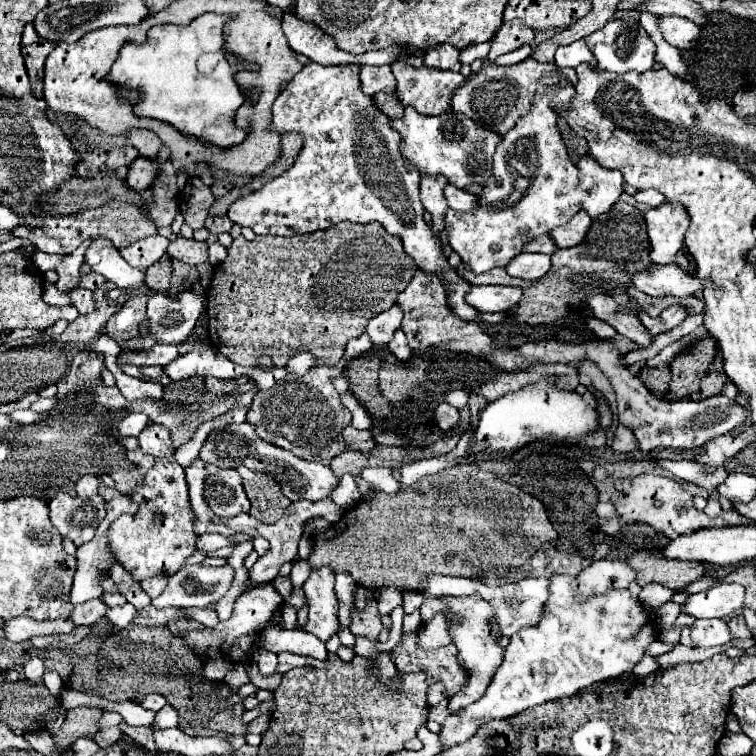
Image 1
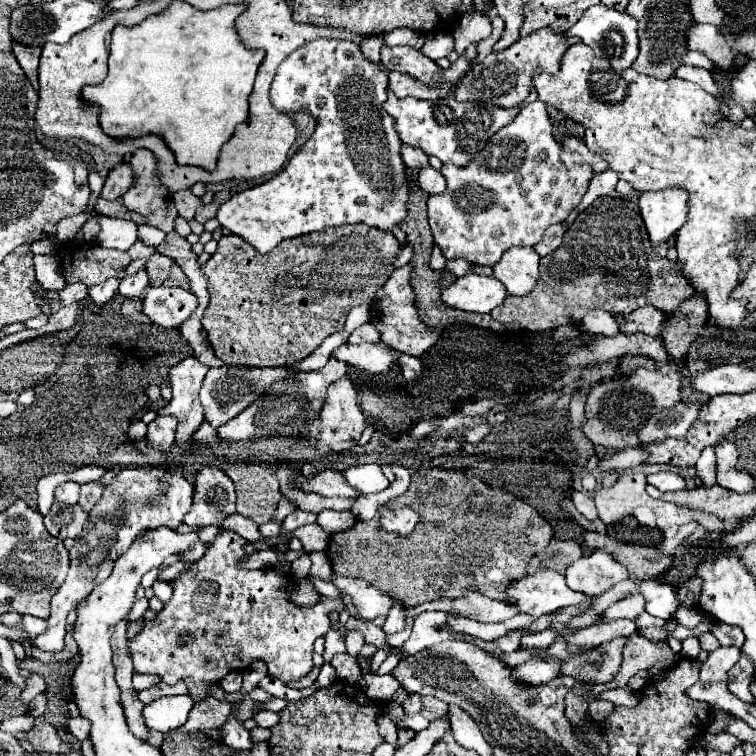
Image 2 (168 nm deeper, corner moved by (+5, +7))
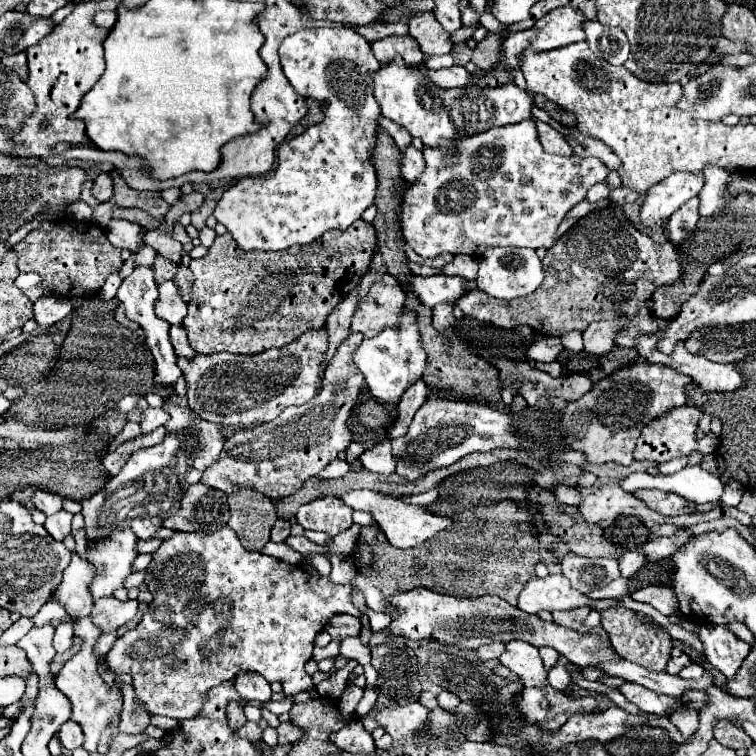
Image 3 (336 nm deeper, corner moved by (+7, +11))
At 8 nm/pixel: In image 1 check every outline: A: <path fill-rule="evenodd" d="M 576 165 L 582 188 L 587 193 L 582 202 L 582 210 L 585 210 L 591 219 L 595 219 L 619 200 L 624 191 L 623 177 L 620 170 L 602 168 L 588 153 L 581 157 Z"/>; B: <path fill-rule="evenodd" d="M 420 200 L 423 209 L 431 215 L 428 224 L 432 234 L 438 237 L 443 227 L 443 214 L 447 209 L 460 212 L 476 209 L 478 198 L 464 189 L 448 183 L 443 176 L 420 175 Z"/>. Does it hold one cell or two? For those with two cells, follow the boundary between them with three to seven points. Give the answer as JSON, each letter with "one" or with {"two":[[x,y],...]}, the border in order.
{"A":"one","B":{"two":[[448,183],[442,191],[449,208]]}}

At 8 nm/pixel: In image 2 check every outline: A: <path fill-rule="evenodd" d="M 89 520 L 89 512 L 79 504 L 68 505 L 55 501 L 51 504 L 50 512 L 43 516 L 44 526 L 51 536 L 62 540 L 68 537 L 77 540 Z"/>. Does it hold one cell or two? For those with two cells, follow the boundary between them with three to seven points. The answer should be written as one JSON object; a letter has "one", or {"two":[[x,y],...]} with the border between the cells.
{"A":"one"}

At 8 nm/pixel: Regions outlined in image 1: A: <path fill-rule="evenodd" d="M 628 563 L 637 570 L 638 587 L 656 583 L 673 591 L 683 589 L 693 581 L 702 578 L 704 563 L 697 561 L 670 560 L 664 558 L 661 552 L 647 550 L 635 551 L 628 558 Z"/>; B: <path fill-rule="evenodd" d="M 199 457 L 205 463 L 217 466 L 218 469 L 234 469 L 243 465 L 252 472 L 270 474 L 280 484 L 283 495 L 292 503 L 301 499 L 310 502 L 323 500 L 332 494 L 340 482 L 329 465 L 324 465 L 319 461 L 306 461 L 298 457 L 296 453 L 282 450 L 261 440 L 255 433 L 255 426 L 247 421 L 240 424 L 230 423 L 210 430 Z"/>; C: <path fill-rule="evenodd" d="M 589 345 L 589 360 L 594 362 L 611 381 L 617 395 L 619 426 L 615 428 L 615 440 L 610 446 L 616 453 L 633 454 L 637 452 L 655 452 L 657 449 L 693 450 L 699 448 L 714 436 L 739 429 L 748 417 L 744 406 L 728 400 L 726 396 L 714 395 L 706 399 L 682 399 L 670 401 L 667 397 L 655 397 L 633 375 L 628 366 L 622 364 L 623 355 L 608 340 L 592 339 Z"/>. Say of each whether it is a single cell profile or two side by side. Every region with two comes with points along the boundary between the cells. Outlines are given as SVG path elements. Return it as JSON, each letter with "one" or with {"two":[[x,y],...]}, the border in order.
{"A":"one","B":"one","C":{"two":[[621,423],[626,424],[634,433],[638,449]]}}

